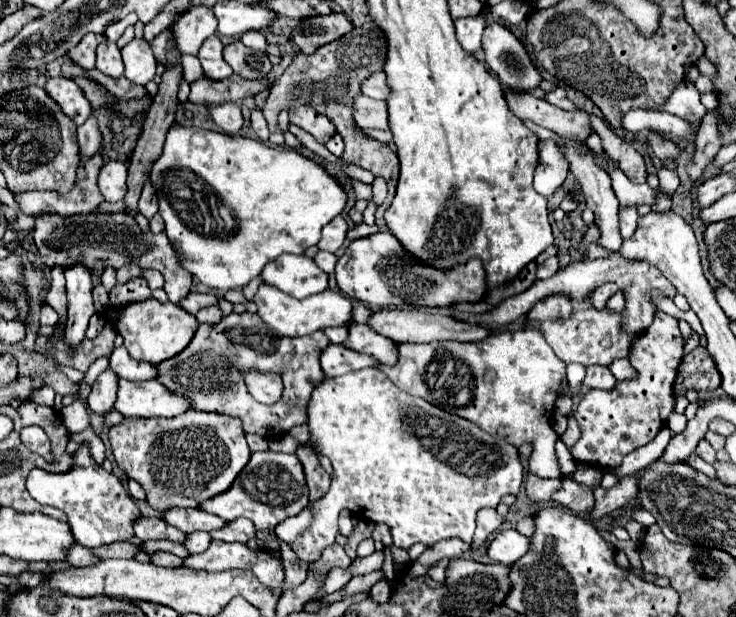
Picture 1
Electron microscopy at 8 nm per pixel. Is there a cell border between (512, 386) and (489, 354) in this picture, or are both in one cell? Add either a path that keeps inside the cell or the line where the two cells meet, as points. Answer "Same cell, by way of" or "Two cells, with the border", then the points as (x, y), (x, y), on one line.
Same cell, by way of (502, 369)

